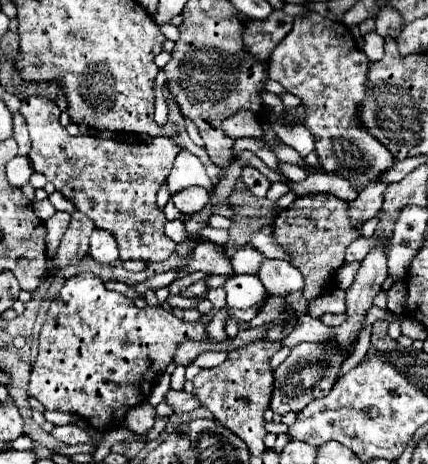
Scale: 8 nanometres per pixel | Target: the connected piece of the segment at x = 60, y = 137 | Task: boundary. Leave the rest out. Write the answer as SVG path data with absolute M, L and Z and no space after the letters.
M42 96L22 100L20 112L26 118L32 152L32 168L48 178L64 196L76 202L78 210L94 220L96 228L108 228L120 248L120 260L166 260L176 244L164 234L166 216L156 206L156 192L168 178L180 146L172 138L150 142L104 140L98 136L70 136L60 124L60 110Z

